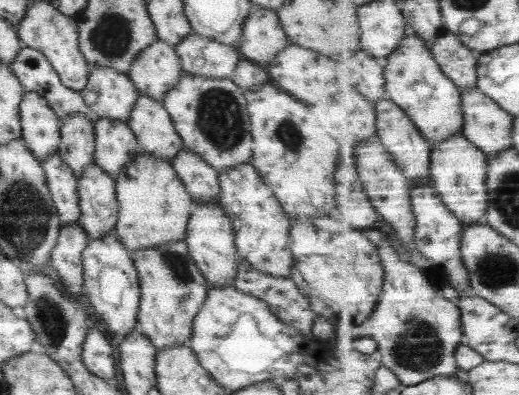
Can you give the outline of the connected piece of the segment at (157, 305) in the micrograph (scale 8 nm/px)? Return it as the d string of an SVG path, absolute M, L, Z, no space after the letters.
M176 239L171 244L130 254L138 273L141 294L135 330L150 339L158 350L190 339L193 320L206 301L207 280L188 253L185 240Z

